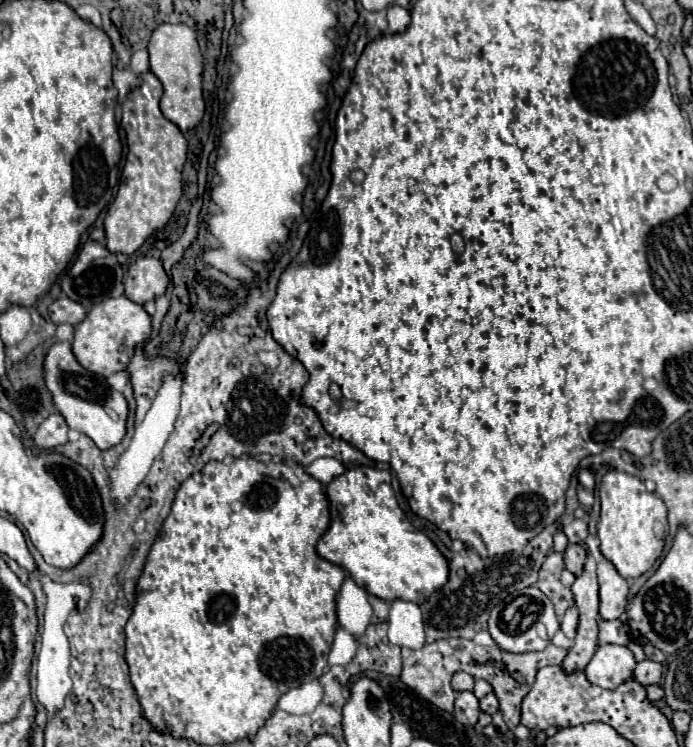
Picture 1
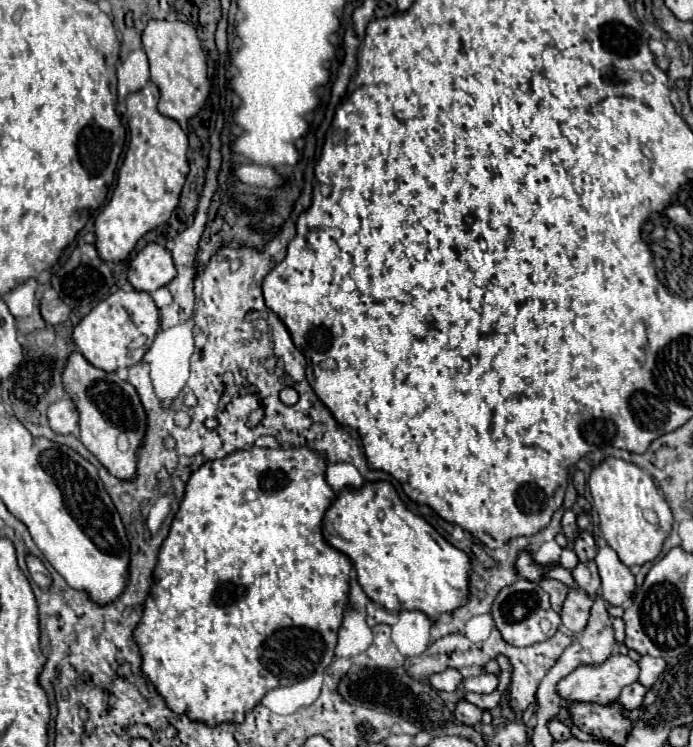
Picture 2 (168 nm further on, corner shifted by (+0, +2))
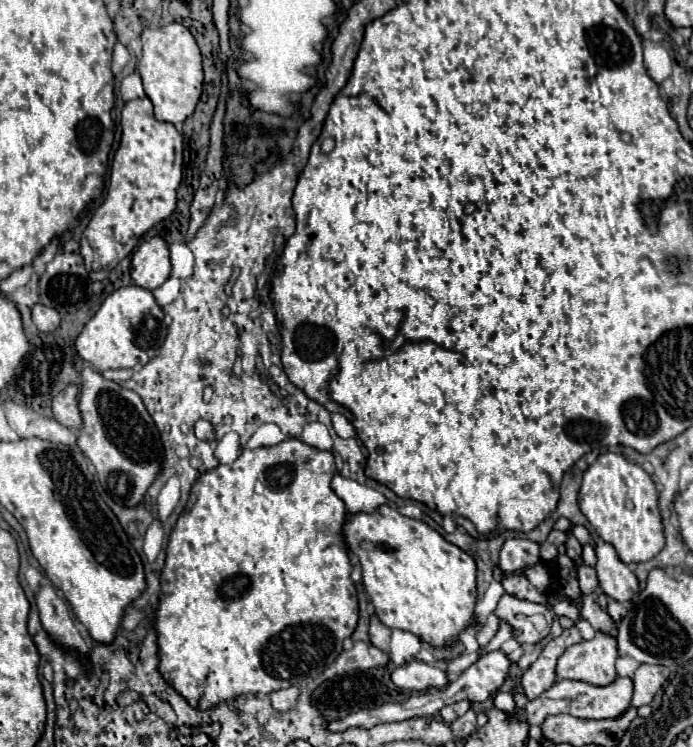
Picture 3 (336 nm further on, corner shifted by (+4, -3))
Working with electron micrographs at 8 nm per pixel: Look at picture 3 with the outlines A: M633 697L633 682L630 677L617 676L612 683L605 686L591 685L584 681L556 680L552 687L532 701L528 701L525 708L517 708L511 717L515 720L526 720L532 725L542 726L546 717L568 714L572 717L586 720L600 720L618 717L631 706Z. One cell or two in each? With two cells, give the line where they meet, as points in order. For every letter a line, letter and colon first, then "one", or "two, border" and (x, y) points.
A: one

